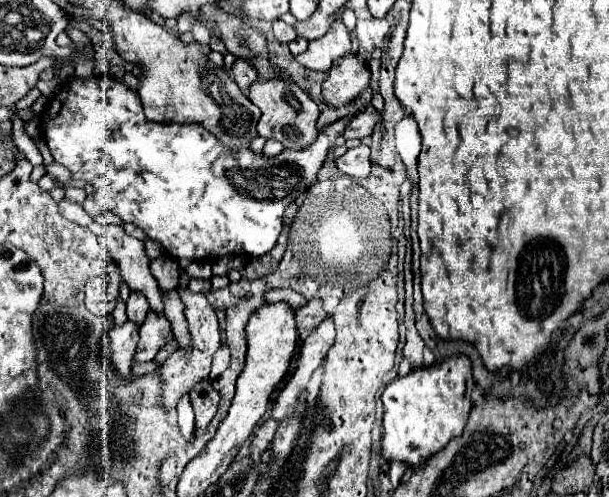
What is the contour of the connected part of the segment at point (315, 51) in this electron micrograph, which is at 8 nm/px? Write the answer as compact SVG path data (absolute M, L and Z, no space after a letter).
M338 19L322 39L310 41L308 49L300 53L296 61L302 63L306 69L326 73L330 71L334 59L338 59L346 51L350 51L350 33L346 31L344 23Z

